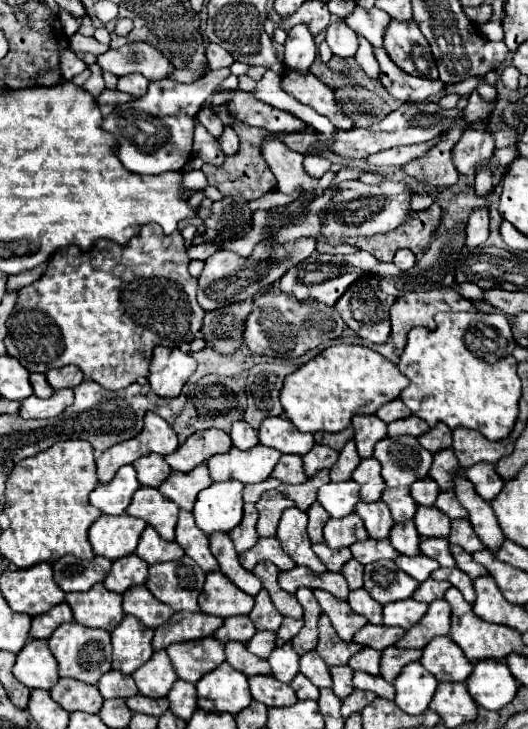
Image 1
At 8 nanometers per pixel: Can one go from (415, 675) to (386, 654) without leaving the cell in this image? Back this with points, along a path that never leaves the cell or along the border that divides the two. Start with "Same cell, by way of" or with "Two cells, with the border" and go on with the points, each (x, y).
Two cells, with the border (393, 684), (393, 681), (399, 676), (399, 673), (405, 668), (405, 665), (408, 665), (409, 663), (415, 661), (419, 661)

